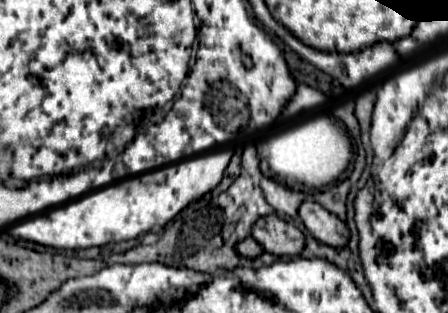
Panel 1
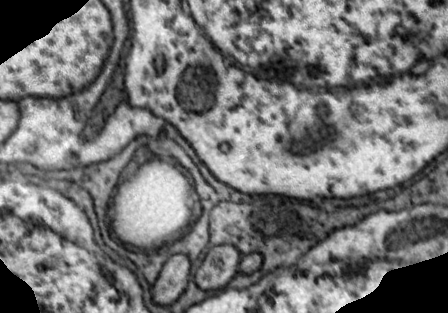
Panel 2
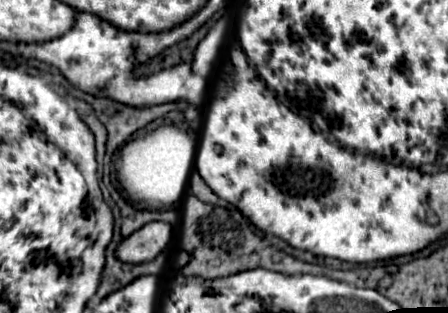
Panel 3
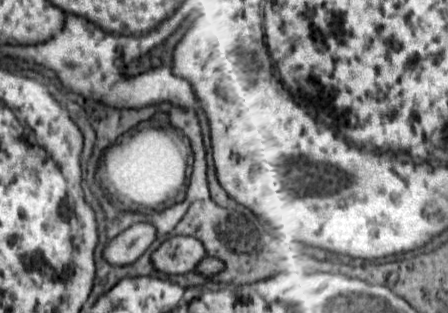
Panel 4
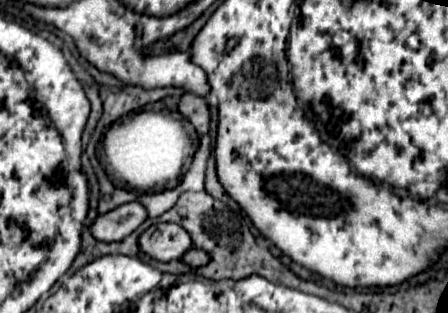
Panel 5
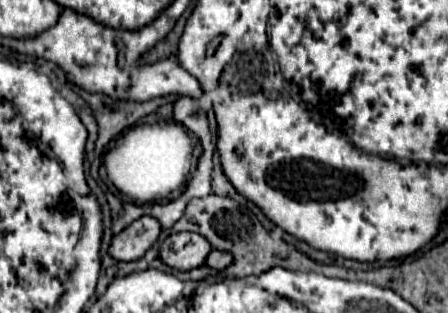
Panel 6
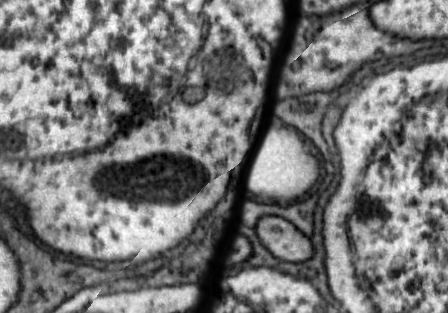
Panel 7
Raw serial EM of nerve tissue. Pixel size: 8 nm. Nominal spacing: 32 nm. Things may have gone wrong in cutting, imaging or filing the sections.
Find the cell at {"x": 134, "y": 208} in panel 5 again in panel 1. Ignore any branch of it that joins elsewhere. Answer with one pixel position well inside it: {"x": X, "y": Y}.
{"x": 325, "y": 228}

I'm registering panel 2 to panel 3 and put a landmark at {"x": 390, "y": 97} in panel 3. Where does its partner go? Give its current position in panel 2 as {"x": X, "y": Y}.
{"x": 353, "y": 23}

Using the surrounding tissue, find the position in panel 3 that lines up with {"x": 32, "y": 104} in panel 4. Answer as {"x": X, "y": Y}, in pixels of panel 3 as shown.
{"x": 38, "y": 100}

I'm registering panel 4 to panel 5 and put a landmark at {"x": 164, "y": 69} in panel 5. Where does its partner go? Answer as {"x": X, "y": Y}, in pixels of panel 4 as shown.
{"x": 152, "y": 85}

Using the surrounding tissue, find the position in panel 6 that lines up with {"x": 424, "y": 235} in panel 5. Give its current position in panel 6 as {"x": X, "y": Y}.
{"x": 435, "y": 200}

